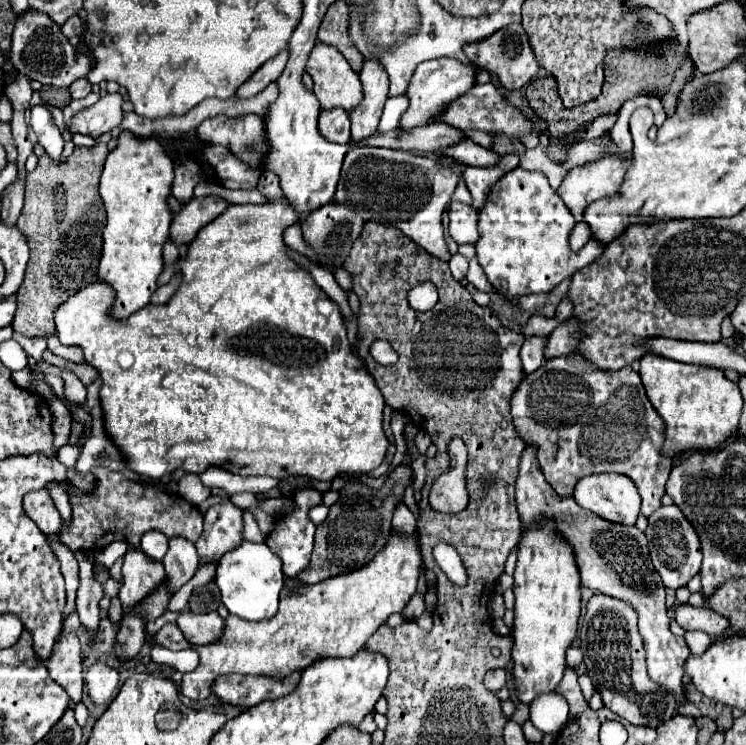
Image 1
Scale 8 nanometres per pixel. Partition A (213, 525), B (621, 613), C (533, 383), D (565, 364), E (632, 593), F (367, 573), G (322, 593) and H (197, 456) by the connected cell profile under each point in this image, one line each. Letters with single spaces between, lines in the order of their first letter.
A
B
C D
E
F G
H

